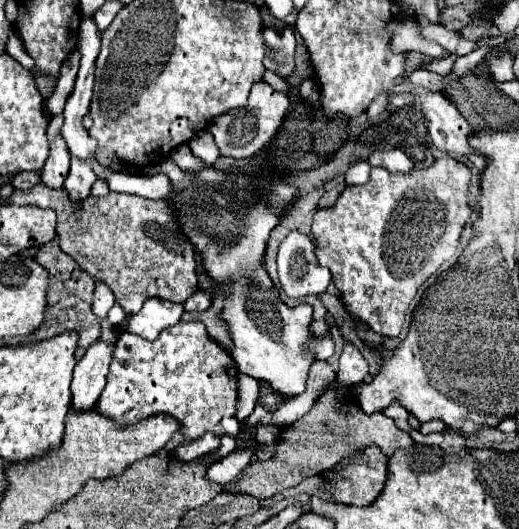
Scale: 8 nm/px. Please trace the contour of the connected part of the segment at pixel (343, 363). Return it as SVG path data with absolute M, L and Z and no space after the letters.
M343 345L341 357L339 357L339 373L337 381L343 385L359 385L369 375L369 365L363 357L363 353L355 345Z

